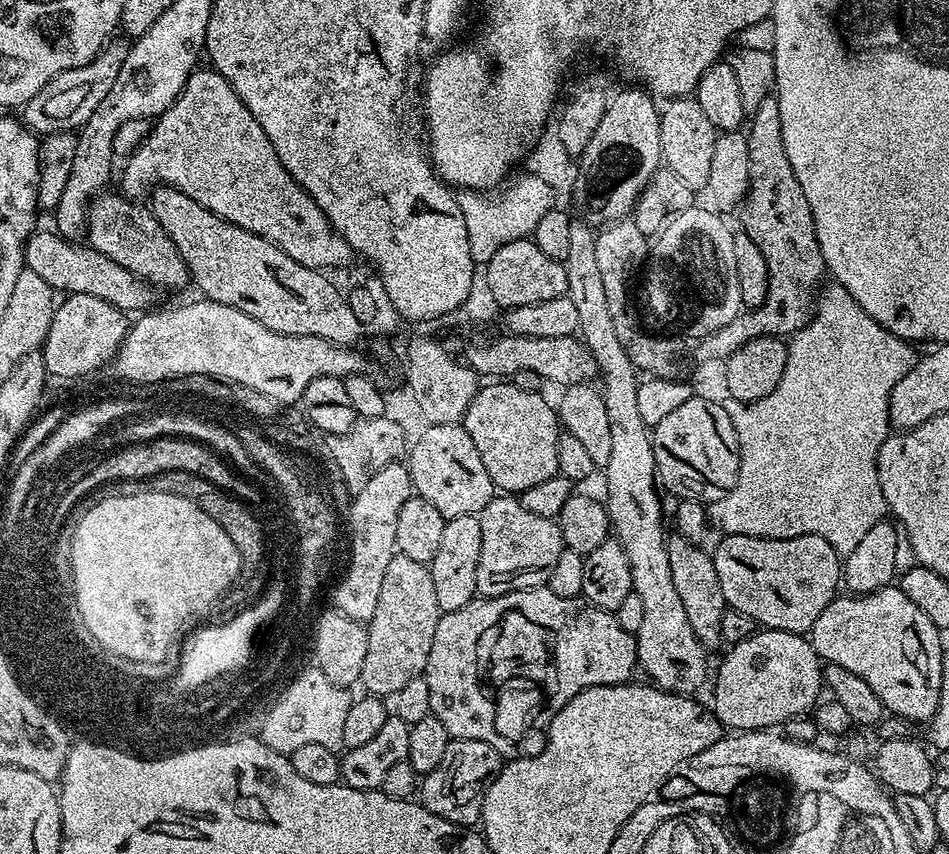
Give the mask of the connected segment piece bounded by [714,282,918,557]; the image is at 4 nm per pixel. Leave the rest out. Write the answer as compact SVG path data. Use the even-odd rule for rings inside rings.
M828 282L819 289L818 299L814 304L812 319L802 325L797 332L792 333L787 341L788 353L786 354L786 370L782 370L782 382L766 398L757 400L733 400L725 399L722 406L726 414L732 420L736 431L736 441L740 447L740 469L736 475L736 484L723 498L715 505L714 516L724 523L724 532L729 536L765 536L781 540L791 536L821 536L834 546L834 550L845 557L858 546L858 541L874 526L879 520L885 519L886 505L882 486L878 482L878 470L876 469L876 452L882 446L882 442L890 435L890 421L888 419L888 407L890 406L890 394L898 382L916 365L918 352L915 352L913 345L907 340L898 338L882 327L840 284Z

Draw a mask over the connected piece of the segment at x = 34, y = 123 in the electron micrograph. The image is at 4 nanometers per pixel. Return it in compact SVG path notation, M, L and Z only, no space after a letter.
M114 38L108 41L101 48L99 55L86 66L74 67L55 75L39 94L23 105L24 123L41 137L46 137L51 132L79 130L114 85L128 50L129 45L125 39Z

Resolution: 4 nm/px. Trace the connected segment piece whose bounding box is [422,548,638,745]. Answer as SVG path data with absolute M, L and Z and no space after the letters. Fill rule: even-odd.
M565 548L558 554L558 562L548 569L546 586L507 592L505 596L473 598L466 606L443 613L437 619L422 675L430 690L430 713L442 722L442 726L446 726L449 737L481 740L495 745L499 745L500 740L520 740L528 728L532 712L541 708L545 713L552 714L554 692L568 702L584 688L626 684L633 679L632 670L638 666L635 635L627 632L611 611L594 608L576 599L582 590L583 565L583 556ZM536 664L542 664L544 672L538 674ZM522 676L538 676L546 678L546 682L552 678L552 696L542 694L536 680L522 684Z

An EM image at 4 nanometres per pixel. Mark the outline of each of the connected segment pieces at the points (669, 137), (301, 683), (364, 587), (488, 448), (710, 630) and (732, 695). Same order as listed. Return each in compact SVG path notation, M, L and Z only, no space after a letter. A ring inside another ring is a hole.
M672 98L663 105L660 114L660 158L663 167L674 170L686 186L694 190L707 189L710 182L710 157L718 130L695 98Z
M309 666L305 672L297 671L292 689L284 696L279 708L270 710L264 717L264 725L258 731L259 739L270 750L290 754L298 746L326 746L333 750L342 745L342 729L346 722L346 710L350 710L353 697L349 689L339 688L330 682L319 668Z
M403 463L387 464L378 470L351 497L346 508L346 528L352 549L348 552L348 569L336 588L335 607L352 620L371 620L374 606L377 605L378 590L382 588L382 574L394 554L396 531L398 530L398 510L408 497L413 495L412 479Z
M488 382L464 412L464 429L474 438L482 466L486 466L486 474L490 474L493 485L501 493L525 492L559 473L558 442L562 425L557 409L553 405L551 408L542 397L540 392L518 390L511 382Z
M683 534L675 535L667 537L670 578L674 578L674 590L678 590L678 599L686 610L686 622L690 622L690 630L694 630L705 649L721 647L722 614L726 605L722 585L718 583L718 570L714 570L711 555L707 551L704 553L697 541L688 540Z
M776 628L758 630L750 638L731 645L727 649L720 669L715 669L716 693L712 696L710 707L717 720L728 730L751 732L753 730L772 730L776 724L784 724L803 712L811 713L817 707L822 692L822 661L812 649L812 641L807 635L798 632L780 632Z

